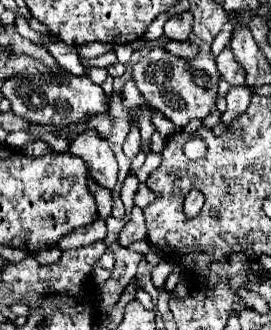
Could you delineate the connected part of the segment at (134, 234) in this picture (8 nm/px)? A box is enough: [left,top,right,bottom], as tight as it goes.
[119,206,145,247]

